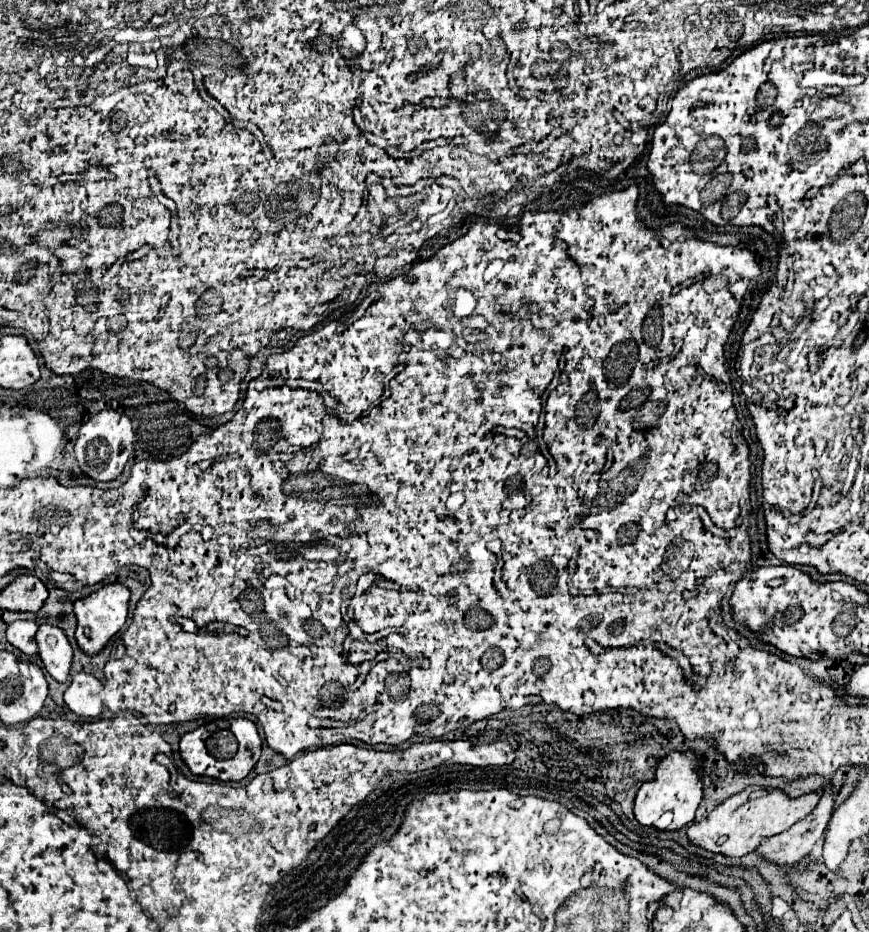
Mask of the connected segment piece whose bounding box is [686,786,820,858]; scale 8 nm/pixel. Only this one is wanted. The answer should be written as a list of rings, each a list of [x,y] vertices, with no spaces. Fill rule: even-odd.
[[[756,786],[746,788],[740,794],[730,796],[718,808],[714,808],[702,822],[690,824],[686,834],[694,846],[700,846],[714,854],[724,854],[730,858],[742,858],[754,852],[764,838],[786,832],[792,824],[808,816],[820,800],[820,790],[804,794],[800,798],[788,798],[782,790],[758,790]]]

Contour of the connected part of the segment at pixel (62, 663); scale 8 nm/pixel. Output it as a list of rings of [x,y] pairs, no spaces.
[[[42,624],[38,630],[38,646],[40,646],[40,660],[44,668],[56,682],[66,682],[70,678],[72,666],[72,646],[64,634],[64,630]]]

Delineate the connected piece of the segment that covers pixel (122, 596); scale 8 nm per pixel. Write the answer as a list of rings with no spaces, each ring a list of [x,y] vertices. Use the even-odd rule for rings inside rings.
[[[116,582],[116,584],[106,584],[98,592],[90,594],[86,598],[76,600],[76,604],[74,604],[74,614],[76,614],[76,620],[78,620],[76,642],[78,642],[80,650],[84,650],[88,656],[94,656],[94,654],[98,654],[108,644],[108,640],[126,622],[126,616],[128,616],[128,598],[130,598],[128,588]]]

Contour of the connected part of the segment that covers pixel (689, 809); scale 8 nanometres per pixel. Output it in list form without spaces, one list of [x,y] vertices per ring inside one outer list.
[[[670,752],[660,762],[648,760],[656,766],[656,778],[652,782],[646,782],[636,792],[634,802],[634,816],[640,824],[652,826],[666,810],[674,812],[674,822],[668,826],[668,830],[680,830],[686,824],[694,820],[696,808],[702,800],[702,782],[700,782],[700,760],[694,752]]]

